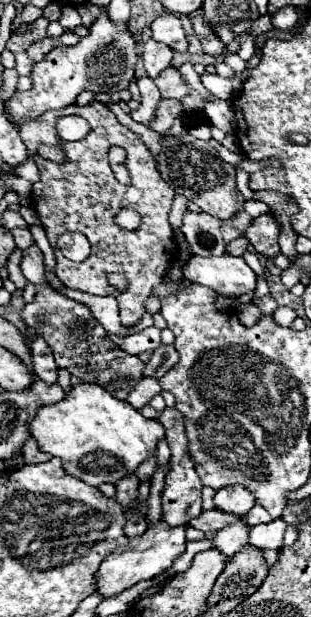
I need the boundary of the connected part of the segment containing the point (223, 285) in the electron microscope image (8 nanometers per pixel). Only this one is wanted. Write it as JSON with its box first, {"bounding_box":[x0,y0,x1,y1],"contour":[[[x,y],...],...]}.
{"bounding_box":[183,254,257,296],"contour":[[[229,254],[219,258],[193,256],[183,266],[183,274],[189,282],[209,286],[221,296],[243,296],[257,286],[255,272],[245,264],[245,260]]]}

